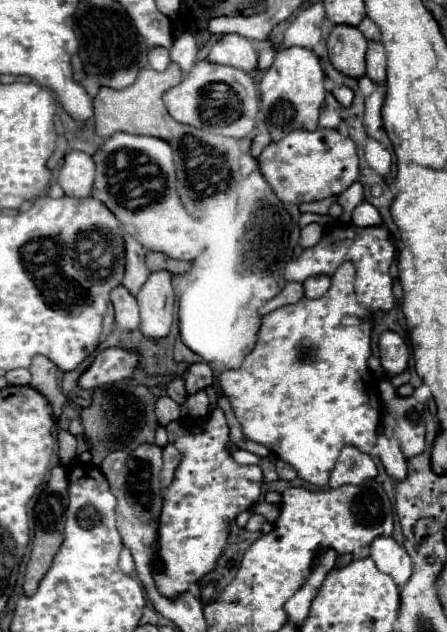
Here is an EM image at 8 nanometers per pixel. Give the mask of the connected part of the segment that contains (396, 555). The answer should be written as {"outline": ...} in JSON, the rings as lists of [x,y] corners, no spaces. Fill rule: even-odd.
{"outline":[[[377,536],[371,542],[371,558],[375,560],[375,566],[395,578],[399,586],[403,586],[411,576],[411,558],[405,548],[391,536]]]}

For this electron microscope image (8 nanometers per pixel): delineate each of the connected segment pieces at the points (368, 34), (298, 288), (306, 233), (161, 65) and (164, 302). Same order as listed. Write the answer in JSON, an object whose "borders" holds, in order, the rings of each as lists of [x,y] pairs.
{"borders":[[[[367,16],[361,20],[361,24],[359,24],[359,30],[365,34],[365,38],[367,40],[379,40],[381,38],[381,32],[379,32],[379,26],[373,22],[373,20],[369,20]]],[[[287,282],[287,286],[273,300],[269,300],[267,304],[263,304],[259,308],[259,314],[267,314],[267,312],[271,312],[271,310],[275,310],[279,306],[285,306],[285,304],[295,304],[303,296],[305,296],[305,288],[303,288],[301,282]]],[[[309,224],[309,226],[305,226],[305,228],[301,230],[299,246],[301,246],[301,248],[311,248],[311,246],[315,246],[315,244],[321,240],[321,234],[323,234],[323,230],[321,230],[319,224]]],[[[155,48],[149,52],[149,66],[157,72],[163,72],[169,66],[169,50],[165,48]]],[[[167,270],[151,272],[137,294],[141,308],[141,332],[147,338],[165,338],[173,322],[175,294],[171,286],[173,274]]]]}

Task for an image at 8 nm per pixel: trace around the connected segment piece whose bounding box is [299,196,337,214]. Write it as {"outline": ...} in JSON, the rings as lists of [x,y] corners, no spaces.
{"outline":[[[331,196],[331,198],[325,198],[325,200],[319,200],[319,202],[307,202],[307,204],[301,204],[299,210],[301,212],[315,212],[315,214],[327,214],[329,212],[329,206],[337,200],[337,196]]]}

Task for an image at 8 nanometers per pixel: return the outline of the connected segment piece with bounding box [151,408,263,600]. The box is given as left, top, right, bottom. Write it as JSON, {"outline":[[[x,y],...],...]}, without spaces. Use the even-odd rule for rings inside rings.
{"outline":[[[219,408],[191,428],[191,432],[177,436],[175,446],[183,450],[183,462],[163,496],[157,560],[151,564],[157,590],[171,600],[187,592],[191,582],[201,582],[203,576],[215,570],[227,544],[229,524],[239,512],[249,510],[259,500],[263,484],[259,466],[233,462],[229,454],[229,428]]]}

